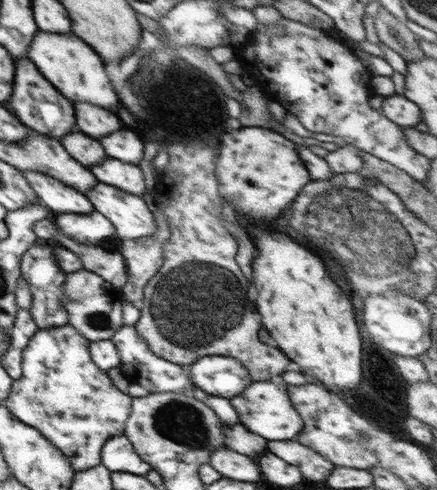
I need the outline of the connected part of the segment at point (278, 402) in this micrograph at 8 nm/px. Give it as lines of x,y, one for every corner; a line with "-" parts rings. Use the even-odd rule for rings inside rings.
252,382
248,390
240,396
229,399
240,417
240,422
254,434
264,436
266,440
290,440
304,428
298,412
292,408
288,392
284,390
286,384
272,384
272,382

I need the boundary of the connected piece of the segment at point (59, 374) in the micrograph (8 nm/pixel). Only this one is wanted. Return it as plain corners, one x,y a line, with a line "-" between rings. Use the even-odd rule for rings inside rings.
70,324
37,329
23,350
22,374
19,379
14,379
5,405
18,420
40,431
42,437
56,446
68,458
75,472
101,464
101,451
105,442
112,436
123,435
133,399
110,380
107,371
100,370
94,364
89,344
90,341

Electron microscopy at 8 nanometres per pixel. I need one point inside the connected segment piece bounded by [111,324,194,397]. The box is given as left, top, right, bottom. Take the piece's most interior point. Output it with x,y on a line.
141,366

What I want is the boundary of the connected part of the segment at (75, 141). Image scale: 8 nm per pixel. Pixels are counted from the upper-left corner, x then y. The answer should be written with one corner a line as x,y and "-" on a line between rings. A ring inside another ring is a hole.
80,130
70,131
60,141
68,154
85,167
90,168
107,157
101,142
80,132

